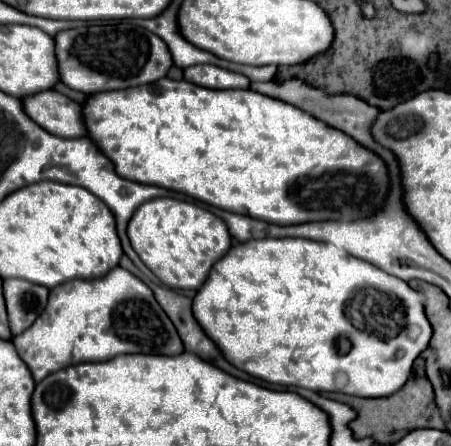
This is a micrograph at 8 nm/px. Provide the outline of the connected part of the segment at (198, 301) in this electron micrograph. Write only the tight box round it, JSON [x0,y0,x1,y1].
[192,239,432,397]

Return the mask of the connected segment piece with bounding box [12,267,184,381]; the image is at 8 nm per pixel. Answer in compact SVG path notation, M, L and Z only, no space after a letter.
M122 267L110 269L104 277L98 279L72 279L54 289L50 289L48 305L42 315L36 319L28 331L12 339L18 355L32 371L34 381L44 379L46 375L60 371L64 367L82 363L82 361L106 361L108 357L116 357L122 353L150 353L150 355L180 355L184 345L176 335L176 329L168 315L164 315L162 307L156 303L152 289L140 281L136 275Z

